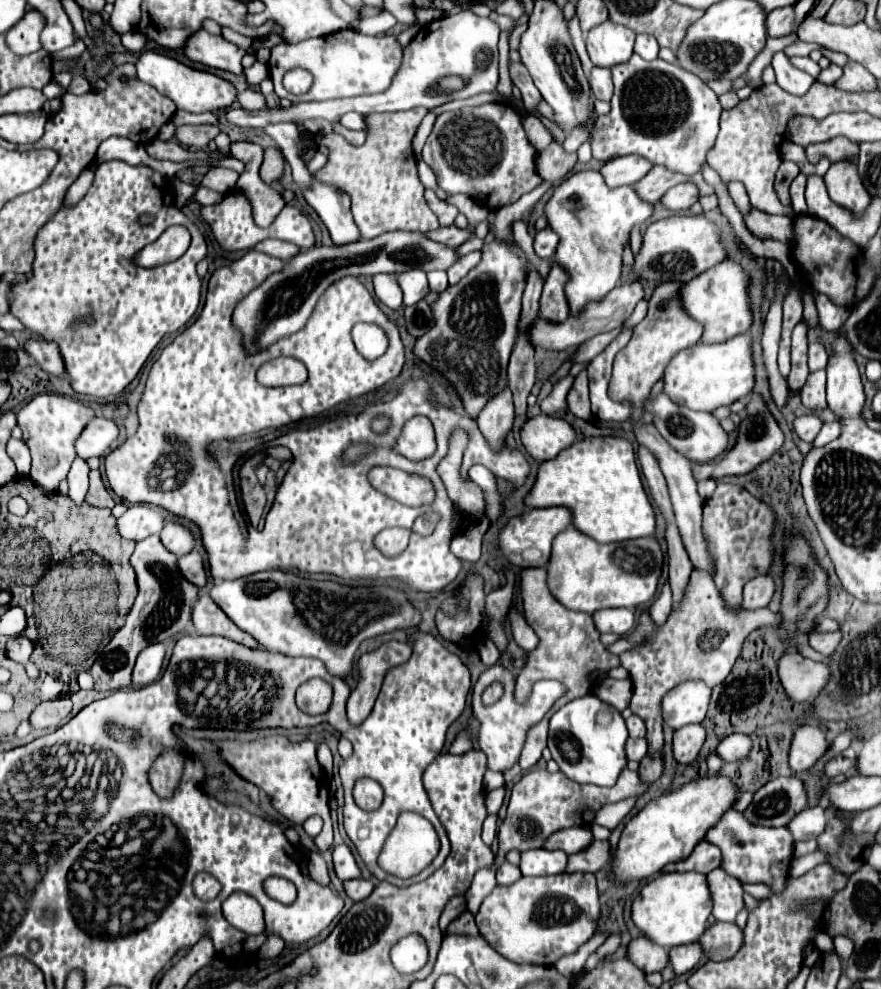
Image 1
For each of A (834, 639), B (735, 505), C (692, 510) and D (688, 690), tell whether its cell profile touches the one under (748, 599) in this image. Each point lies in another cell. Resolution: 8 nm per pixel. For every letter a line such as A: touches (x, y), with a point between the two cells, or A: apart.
A: apart
B: touches (746, 584)
C: apart
D: apart

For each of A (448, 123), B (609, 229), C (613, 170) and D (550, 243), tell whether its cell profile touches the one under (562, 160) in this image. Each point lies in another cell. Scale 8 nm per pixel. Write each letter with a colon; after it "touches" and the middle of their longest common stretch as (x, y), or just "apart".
A: touches (536, 168)
B: touches (565, 177)
C: apart
D: apart

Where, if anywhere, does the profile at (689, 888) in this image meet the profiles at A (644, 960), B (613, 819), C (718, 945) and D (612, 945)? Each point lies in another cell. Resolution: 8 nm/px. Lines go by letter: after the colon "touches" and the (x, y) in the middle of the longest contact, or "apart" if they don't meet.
A: touches (654, 942)
B: apart
C: touches (703, 933)
D: apart

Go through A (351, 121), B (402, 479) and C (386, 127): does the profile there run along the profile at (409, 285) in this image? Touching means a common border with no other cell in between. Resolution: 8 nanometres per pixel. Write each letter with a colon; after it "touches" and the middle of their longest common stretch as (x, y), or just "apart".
A: apart
B: apart
C: apart

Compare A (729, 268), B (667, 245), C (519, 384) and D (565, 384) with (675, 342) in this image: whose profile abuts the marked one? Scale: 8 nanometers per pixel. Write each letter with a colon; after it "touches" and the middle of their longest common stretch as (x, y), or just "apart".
A: touches (690, 314)
B: touches (672, 280)
C: apart
D: apart

